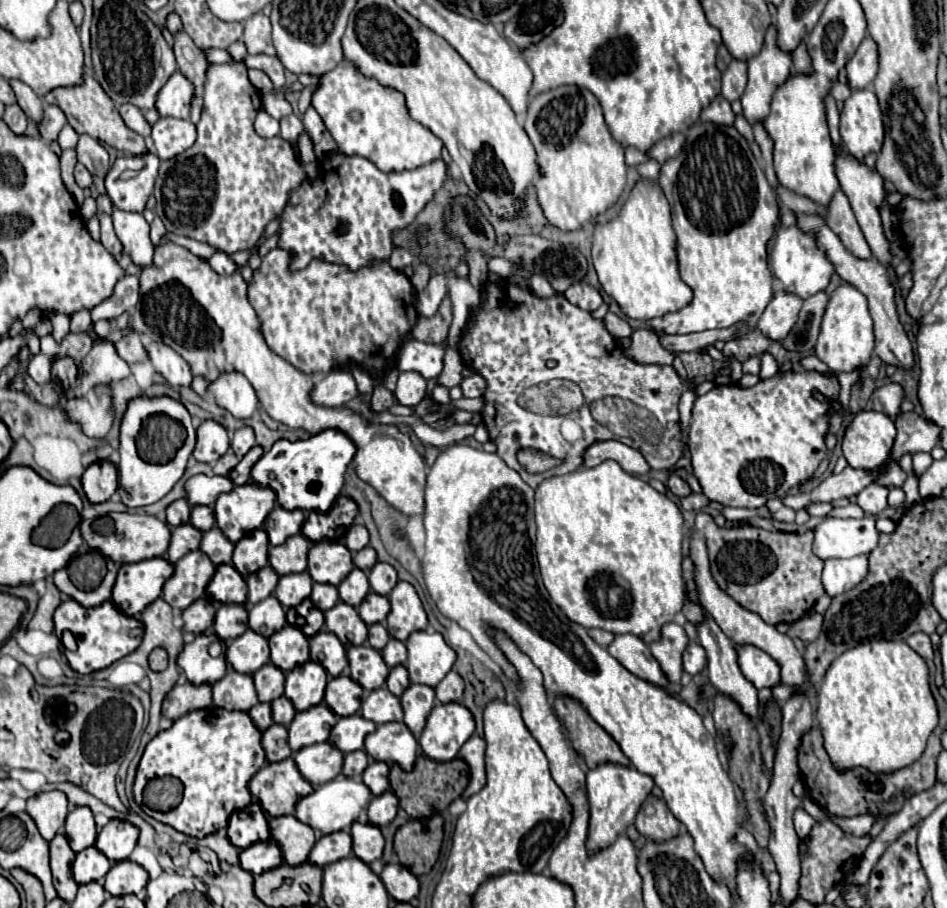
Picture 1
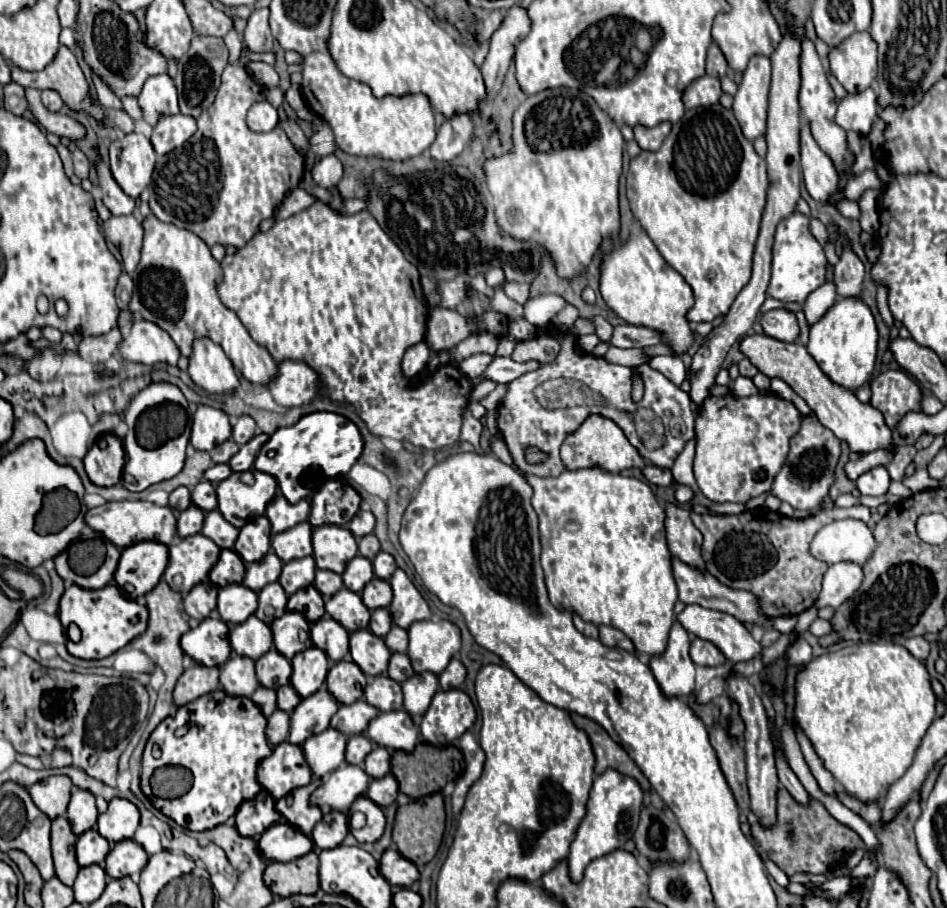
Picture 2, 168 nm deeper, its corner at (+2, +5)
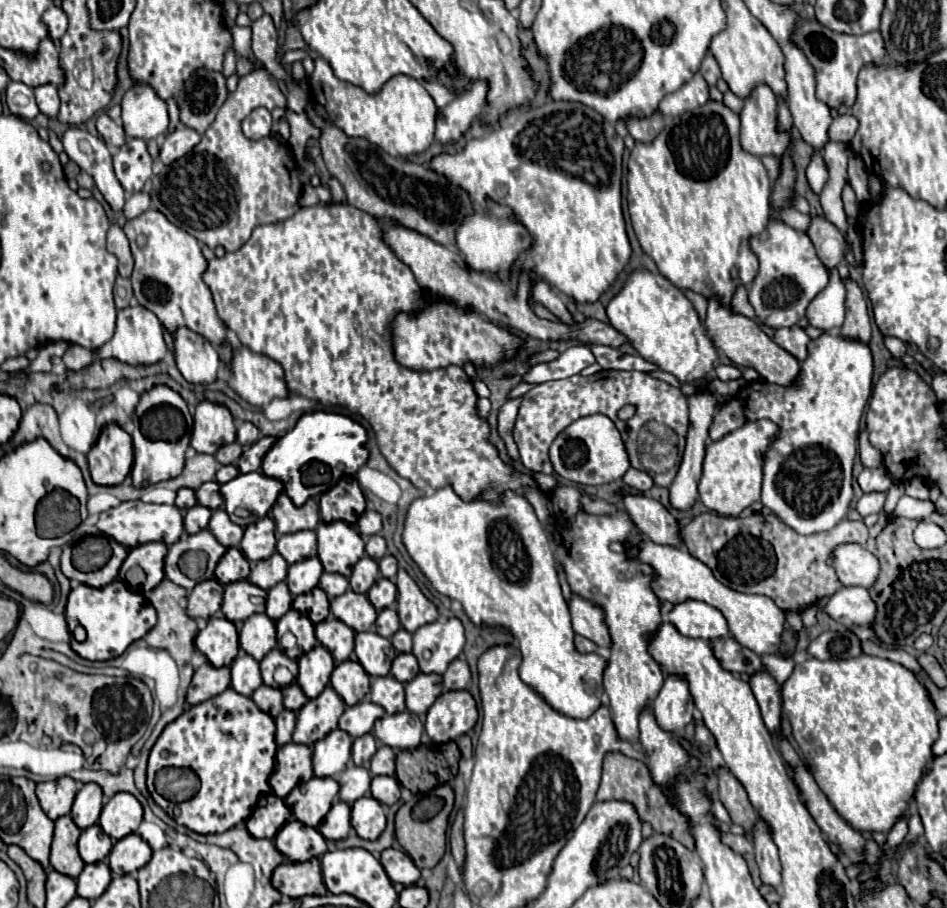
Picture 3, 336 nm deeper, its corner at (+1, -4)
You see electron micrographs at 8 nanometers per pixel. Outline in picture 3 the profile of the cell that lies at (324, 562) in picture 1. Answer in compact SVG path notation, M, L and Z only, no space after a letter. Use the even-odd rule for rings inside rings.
M320 522L316 536L318 558L324 570L350 578L354 564L364 556L364 542L360 534L346 522Z

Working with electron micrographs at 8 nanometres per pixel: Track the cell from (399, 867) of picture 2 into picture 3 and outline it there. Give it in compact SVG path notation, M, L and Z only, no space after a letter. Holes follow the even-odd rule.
M394 848L384 850L380 862L382 862L388 878L394 884L414 886L420 880L420 870L414 866L414 862L408 858L408 854L402 850L394 850Z

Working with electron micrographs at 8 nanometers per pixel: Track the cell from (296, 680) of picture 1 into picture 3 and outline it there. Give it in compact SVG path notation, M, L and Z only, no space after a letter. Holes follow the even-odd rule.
M314 646L308 654L298 658L300 674L296 682L300 684L306 698L316 698L324 686L330 682L334 670L334 658L324 646Z

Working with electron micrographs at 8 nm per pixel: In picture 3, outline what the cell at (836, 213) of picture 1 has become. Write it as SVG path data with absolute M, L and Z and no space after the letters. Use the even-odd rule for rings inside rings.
M846 278L844 286L846 286L846 320L840 332L846 338L868 342L870 340L870 318L868 318L868 308L866 308L862 290L852 278Z

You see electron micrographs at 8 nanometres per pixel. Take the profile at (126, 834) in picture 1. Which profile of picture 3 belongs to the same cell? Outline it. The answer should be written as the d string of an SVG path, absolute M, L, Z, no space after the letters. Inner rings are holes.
M126 792L112 796L102 808L98 824L112 838L120 840L128 834L134 834L142 822L142 806L140 802Z

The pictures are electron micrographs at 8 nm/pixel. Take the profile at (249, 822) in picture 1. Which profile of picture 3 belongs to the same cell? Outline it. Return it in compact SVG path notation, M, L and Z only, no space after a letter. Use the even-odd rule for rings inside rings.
M266 794L254 806L252 814L246 820L246 828L254 838L268 838L272 840L276 832L290 820L290 810L282 798L274 794Z

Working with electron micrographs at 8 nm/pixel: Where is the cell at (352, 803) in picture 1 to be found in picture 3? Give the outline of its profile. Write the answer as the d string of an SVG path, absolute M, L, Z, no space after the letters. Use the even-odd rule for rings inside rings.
M350 764L348 770L344 770L344 772L340 772L336 776L336 782L340 784L338 800L340 802L346 802L348 806L352 806L358 798L370 794L372 776L370 776L370 772L366 768Z

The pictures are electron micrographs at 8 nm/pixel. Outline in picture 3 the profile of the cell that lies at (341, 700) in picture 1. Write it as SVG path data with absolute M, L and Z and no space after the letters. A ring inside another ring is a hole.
M346 660L334 668L330 684L348 706L354 706L356 702L362 702L366 698L366 694L370 690L368 680L370 678L368 678L366 670L358 662Z

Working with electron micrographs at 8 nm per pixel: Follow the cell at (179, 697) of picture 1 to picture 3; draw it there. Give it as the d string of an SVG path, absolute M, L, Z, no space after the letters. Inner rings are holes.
M210 662L202 664L190 682L190 688L186 692L186 702L190 706L200 704L208 698L214 698L216 694L222 694L230 686L230 670L224 668L214 668Z

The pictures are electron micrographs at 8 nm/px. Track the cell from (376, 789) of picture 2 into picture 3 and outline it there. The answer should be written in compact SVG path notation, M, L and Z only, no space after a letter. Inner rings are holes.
M394 776L372 778L372 798L376 798L380 804L392 806L400 800L400 784Z

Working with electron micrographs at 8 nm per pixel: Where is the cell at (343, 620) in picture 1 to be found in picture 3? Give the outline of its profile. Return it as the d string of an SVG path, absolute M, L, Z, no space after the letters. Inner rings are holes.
M346 590L342 596L330 600L330 612L334 618L342 620L354 632L366 632L376 622L376 608L368 602L366 594L356 594L354 590Z

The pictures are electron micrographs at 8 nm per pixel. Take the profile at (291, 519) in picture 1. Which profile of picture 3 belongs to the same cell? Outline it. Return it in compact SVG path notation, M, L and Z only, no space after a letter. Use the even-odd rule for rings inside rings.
M286 494L278 496L270 516L276 522L276 530L280 534L292 534L292 532L300 532L300 530L314 530L320 522L318 504L314 500L308 500L304 506L296 508Z

